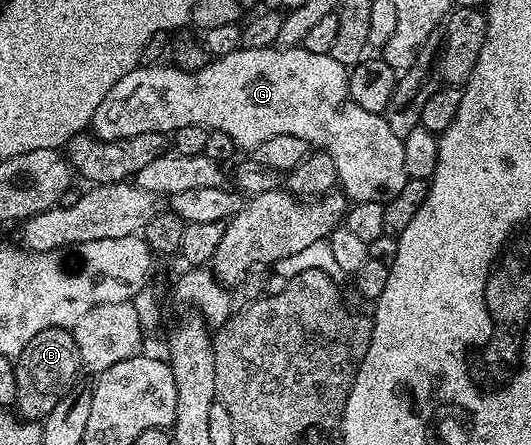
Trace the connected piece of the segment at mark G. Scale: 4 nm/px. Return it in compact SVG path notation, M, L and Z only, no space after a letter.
M240 46L234 52L228 53L226 56L219 56L210 59L202 68L196 72L187 72L183 68L176 66L168 66L164 68L161 64L153 64L150 68L138 66L131 69L127 74L123 74L123 78L119 78L119 82L115 82L115 86L111 86L111 90L107 90L107 98L103 98L103 102L95 110L96 116L173 116L173 120L209 120L209 130L214 132L222 132L229 135L236 147L243 150L256 150L263 142L267 142L271 138L275 138L279 134L291 134L295 138L303 138L303 142L307 146L326 152L331 158L331 162L335 164L337 178L339 181L340 191L344 192L346 197L353 202L375 202L390 200L395 198L395 194L399 194L399 190L403 190L406 182L405 167L403 166L403 139L400 136L391 134L391 130L387 126L384 115L376 112L368 112L363 110L363 106L359 106L359 102L355 102L349 93L349 72L346 65L335 62L335 58L329 53L313 54L310 50L298 46L296 48L283 48L280 46L272 46L269 48L251 49Z

